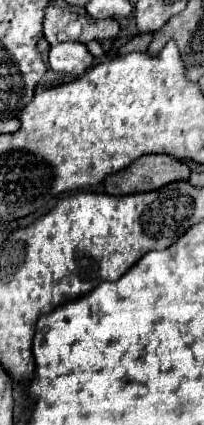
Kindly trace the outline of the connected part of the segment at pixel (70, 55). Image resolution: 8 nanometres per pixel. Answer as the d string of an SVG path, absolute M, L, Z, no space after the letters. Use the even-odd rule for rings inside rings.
M66 41L66 43L58 43L58 45L50 47L48 63L54 71L80 75L80 73L84 73L84 69L88 69L92 65L92 59L94 57L88 53L84 43Z

